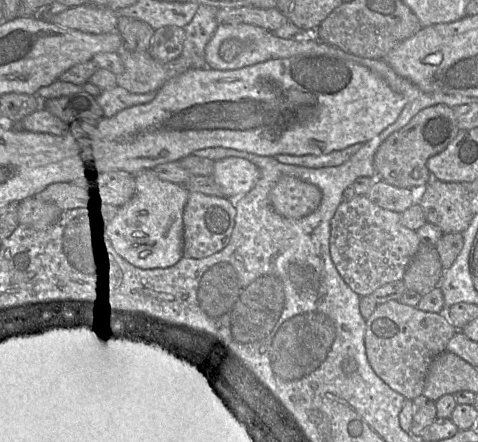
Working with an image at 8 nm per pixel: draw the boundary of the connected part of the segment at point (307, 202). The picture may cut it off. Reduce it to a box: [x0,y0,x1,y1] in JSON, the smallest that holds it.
[269,176,321,219]

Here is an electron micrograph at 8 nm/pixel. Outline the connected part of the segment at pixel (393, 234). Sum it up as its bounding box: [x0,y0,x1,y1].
[329,195,420,297]

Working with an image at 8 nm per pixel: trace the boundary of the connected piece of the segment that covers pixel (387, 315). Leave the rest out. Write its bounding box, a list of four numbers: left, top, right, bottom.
[366,300,456,400]

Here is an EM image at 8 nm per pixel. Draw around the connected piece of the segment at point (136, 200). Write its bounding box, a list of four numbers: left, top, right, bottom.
[109,169,189,269]

